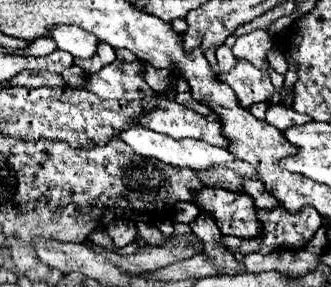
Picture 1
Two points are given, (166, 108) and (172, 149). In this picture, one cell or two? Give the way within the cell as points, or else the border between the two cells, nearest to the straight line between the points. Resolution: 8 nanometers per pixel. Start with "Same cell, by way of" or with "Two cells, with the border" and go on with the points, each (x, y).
Two cells, with the border (138, 125), (149, 128), (157, 133), (167, 134), (176, 140), (193, 138), (212, 144), (212, 146), (227, 148)

